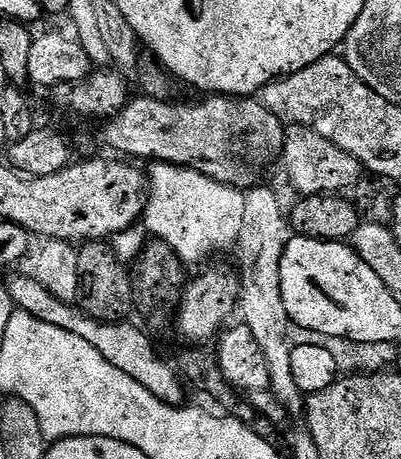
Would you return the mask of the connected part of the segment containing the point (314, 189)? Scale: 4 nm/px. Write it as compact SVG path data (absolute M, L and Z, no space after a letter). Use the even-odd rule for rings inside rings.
M291 125L286 128L283 139L283 162L285 173L293 184L293 189L301 197L314 197L320 193L326 195L341 195L352 190L361 182L363 167L359 159L347 155L339 147L335 147L323 135L302 125Z

